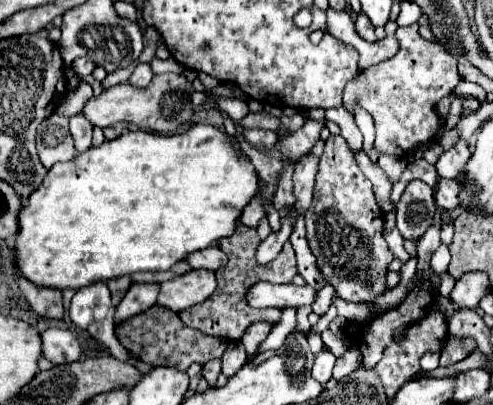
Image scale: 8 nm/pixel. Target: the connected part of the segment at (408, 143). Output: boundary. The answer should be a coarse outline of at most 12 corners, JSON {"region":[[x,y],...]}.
{"region":[[398,28],[396,56],[346,86],[374,118],[374,148],[406,156],[436,138],[458,58]]}

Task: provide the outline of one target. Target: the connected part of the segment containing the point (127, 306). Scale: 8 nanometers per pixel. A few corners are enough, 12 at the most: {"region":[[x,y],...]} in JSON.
{"region":[[132,284],[116,308],[116,322],[156,304],[158,284]]}

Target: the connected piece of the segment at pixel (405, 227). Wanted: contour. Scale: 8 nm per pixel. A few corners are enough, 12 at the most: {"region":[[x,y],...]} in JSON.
{"region":[[412,180],[396,206],[400,234],[430,228],[434,188]]}

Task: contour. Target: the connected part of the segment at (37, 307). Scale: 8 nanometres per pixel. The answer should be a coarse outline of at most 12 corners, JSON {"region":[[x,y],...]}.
{"region":[[18,280],[30,308],[44,318],[64,316],[62,292]]}

